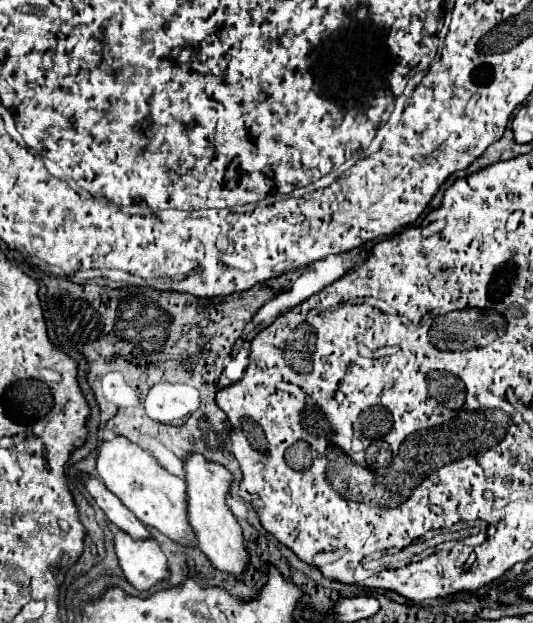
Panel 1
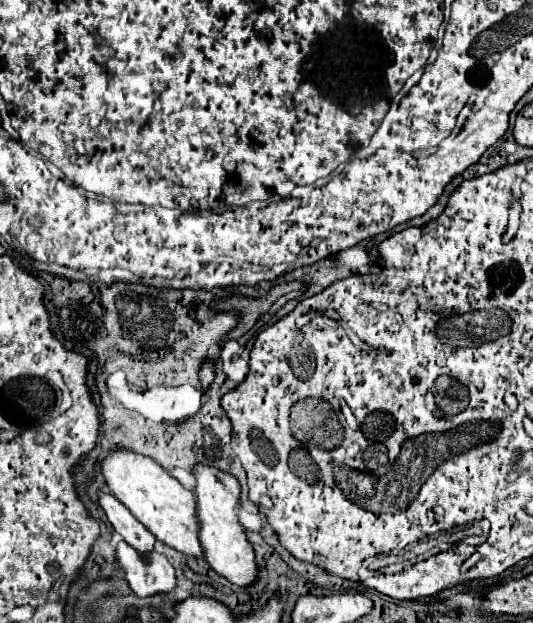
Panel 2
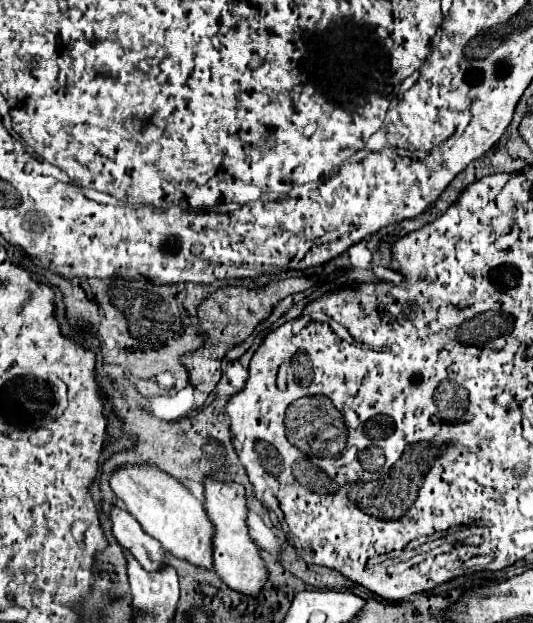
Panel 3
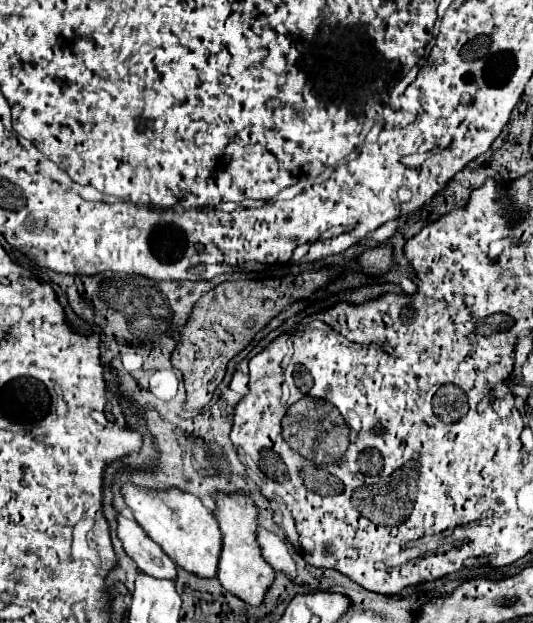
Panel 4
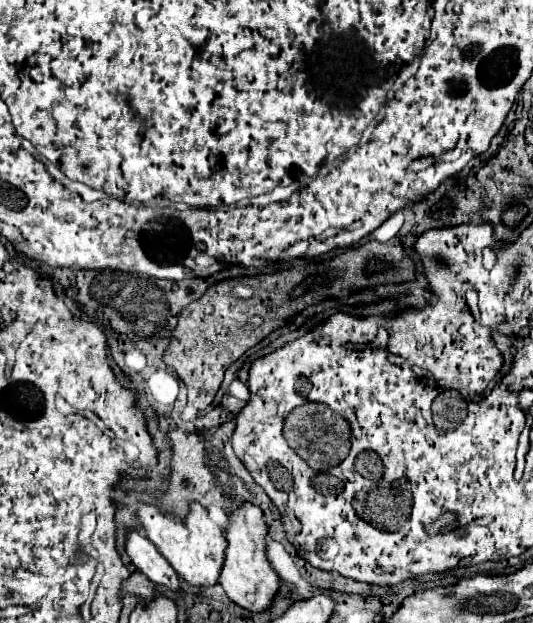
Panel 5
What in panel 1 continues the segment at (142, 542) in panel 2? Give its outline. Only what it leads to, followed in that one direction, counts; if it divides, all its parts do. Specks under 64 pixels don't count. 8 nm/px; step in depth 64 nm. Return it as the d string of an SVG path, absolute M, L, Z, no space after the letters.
M84 478L84 482L86 482L88 492L94 496L96 504L104 510L106 518L116 528L120 528L122 532L126 532L134 540L148 540L148 538L152 538L152 534L146 530L146 526L108 488L104 488L98 478Z

